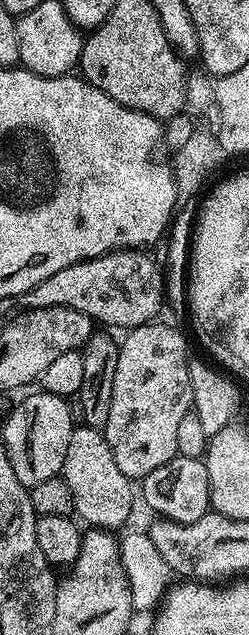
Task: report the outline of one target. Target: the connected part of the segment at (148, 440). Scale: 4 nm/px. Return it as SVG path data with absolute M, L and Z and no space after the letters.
M161 323L140 324L138 328L130 328L124 333L125 341L122 339L119 344L115 390L111 393L111 414L107 414L107 426L103 429L119 470L123 470L123 474L127 474L134 482L151 474L151 470L163 466L163 462L171 462L171 458L177 455L175 437L179 422L190 415L193 406L189 377L189 344L179 329Z

